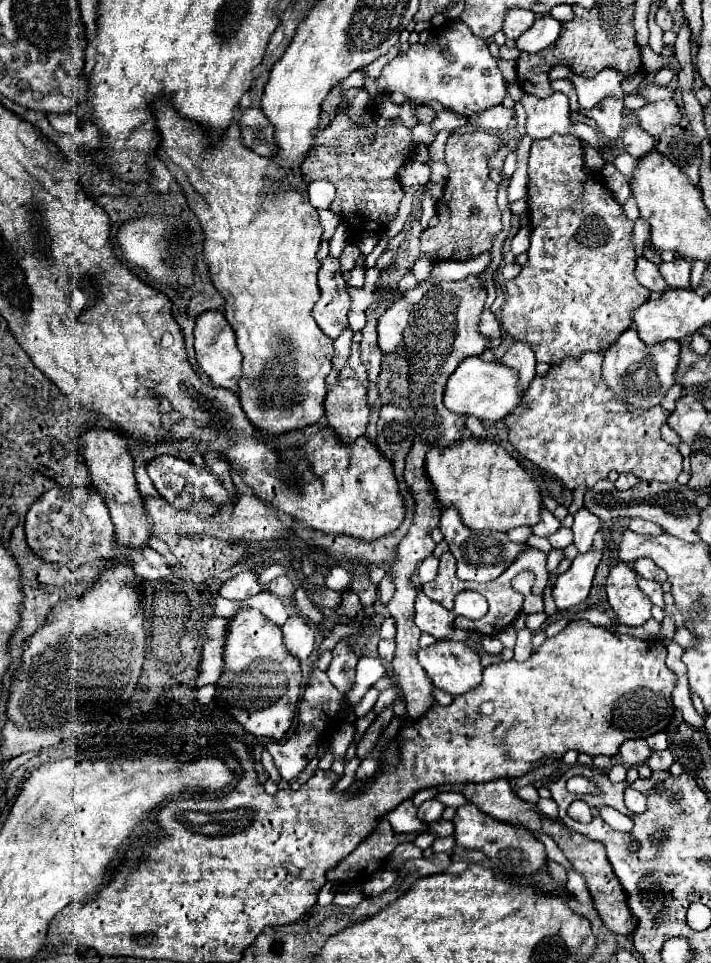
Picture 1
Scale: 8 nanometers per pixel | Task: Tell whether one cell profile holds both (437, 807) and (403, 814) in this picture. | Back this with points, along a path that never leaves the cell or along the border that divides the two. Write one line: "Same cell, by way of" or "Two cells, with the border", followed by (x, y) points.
Two cells, with the border (418, 808), (418, 817), (423, 822), (428, 822), (430, 825)

